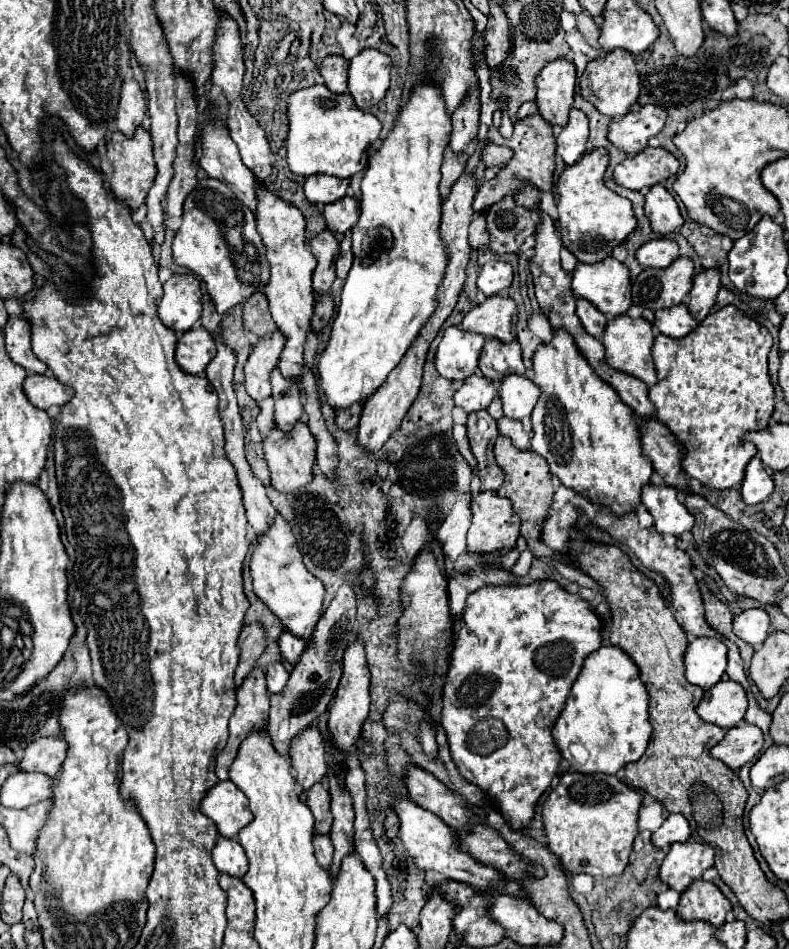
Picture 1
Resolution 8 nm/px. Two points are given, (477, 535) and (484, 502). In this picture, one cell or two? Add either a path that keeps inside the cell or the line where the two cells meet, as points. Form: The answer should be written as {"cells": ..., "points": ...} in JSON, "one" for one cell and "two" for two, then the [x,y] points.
{"cells":"one","points":[[480,517]]}

